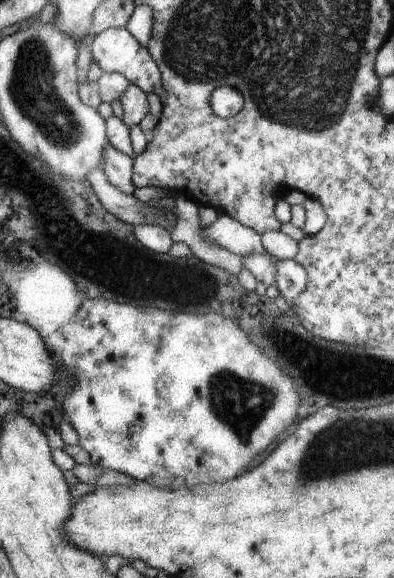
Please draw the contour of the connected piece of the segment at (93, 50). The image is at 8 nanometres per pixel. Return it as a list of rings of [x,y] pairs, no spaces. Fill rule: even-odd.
[[[108,27],[106,30],[99,32],[91,40],[90,54],[92,60],[98,68],[104,72],[122,73],[130,84],[134,84],[145,93],[154,92],[160,98],[161,104],[164,104],[164,88],[160,78],[160,71],[150,54],[147,47],[143,47],[135,38],[126,30],[126,27]]]

